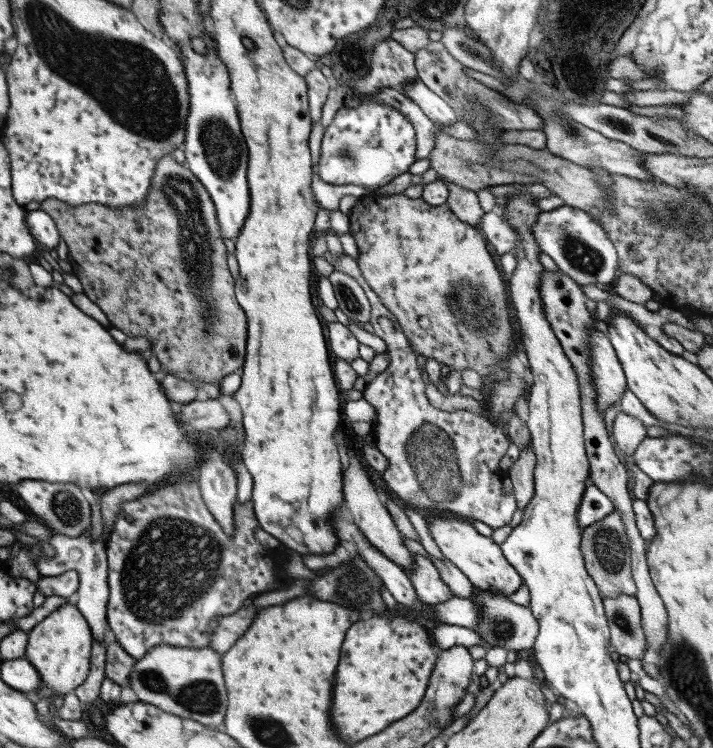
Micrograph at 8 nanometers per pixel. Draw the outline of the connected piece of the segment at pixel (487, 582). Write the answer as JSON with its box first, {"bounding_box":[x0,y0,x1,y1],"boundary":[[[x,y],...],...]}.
{"bounding_box":[427,518,523,596],"boundary":[[[435,518],[435,520],[427,522],[427,526],[429,526],[429,532],[431,532],[431,538],[439,546],[439,550],[443,552],[445,560],[449,560],[451,564],[455,564],[477,590],[507,596],[507,594],[513,594],[515,590],[519,590],[519,586],[523,586],[521,576],[507,562],[507,558],[503,556],[501,546],[495,544],[491,538],[485,538],[485,536],[477,534],[473,530],[473,526],[467,524],[465,520]]]}

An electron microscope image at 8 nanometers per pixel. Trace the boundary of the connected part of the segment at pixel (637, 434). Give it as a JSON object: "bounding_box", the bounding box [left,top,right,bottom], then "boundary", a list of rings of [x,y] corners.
{"bounding_box":[613,412,645,456],"boundary":[[[617,412],[615,420],[613,420],[613,440],[617,444],[617,448],[625,454],[625,456],[633,456],[635,448],[645,440],[645,428],[641,426],[639,420]]]}

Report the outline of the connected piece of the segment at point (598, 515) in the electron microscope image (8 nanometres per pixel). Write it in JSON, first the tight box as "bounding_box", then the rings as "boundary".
{"bounding_box":[577,484,615,528],"boundary":[[[587,484],[583,492],[583,500],[577,510],[577,522],[581,528],[591,526],[593,522],[599,522],[601,518],[609,516],[615,510],[613,502],[593,484]]]}

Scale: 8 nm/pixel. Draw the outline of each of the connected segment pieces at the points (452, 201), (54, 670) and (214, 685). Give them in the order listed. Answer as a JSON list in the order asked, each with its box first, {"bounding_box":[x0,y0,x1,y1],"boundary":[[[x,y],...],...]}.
[{"bounding_box":[447,184,483,230],"boundary":[[[449,184],[449,198],[447,198],[447,206],[451,208],[451,214],[471,226],[471,228],[477,228],[479,230],[479,224],[481,224],[481,218],[483,218],[483,210],[479,208],[479,202],[477,202],[477,192],[471,192],[471,190],[463,190],[455,184]]]},{"bounding_box":[25,602,93,696],"boundary":[[[65,602],[47,614],[39,624],[29,630],[29,648],[25,650],[25,660],[39,670],[43,684],[47,684],[59,696],[71,694],[89,674],[91,668],[91,646],[93,636],[87,626],[85,616],[77,610],[77,602]]]},{"bounding_box":[131,648,229,730],"boundary":[[[151,648],[133,666],[131,690],[141,700],[141,704],[157,706],[167,714],[175,714],[185,720],[195,720],[201,726],[213,726],[217,730],[217,726],[225,722],[229,700],[223,678],[223,666],[221,656],[211,648]]]}]

